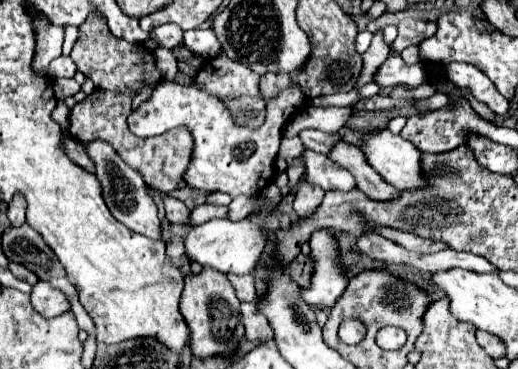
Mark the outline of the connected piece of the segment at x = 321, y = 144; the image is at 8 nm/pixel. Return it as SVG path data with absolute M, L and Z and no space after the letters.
M303 129L299 133L299 139L305 145L305 149L317 151L317 153L329 153L329 147L333 147L333 143L339 139L339 133L323 133L317 129Z

